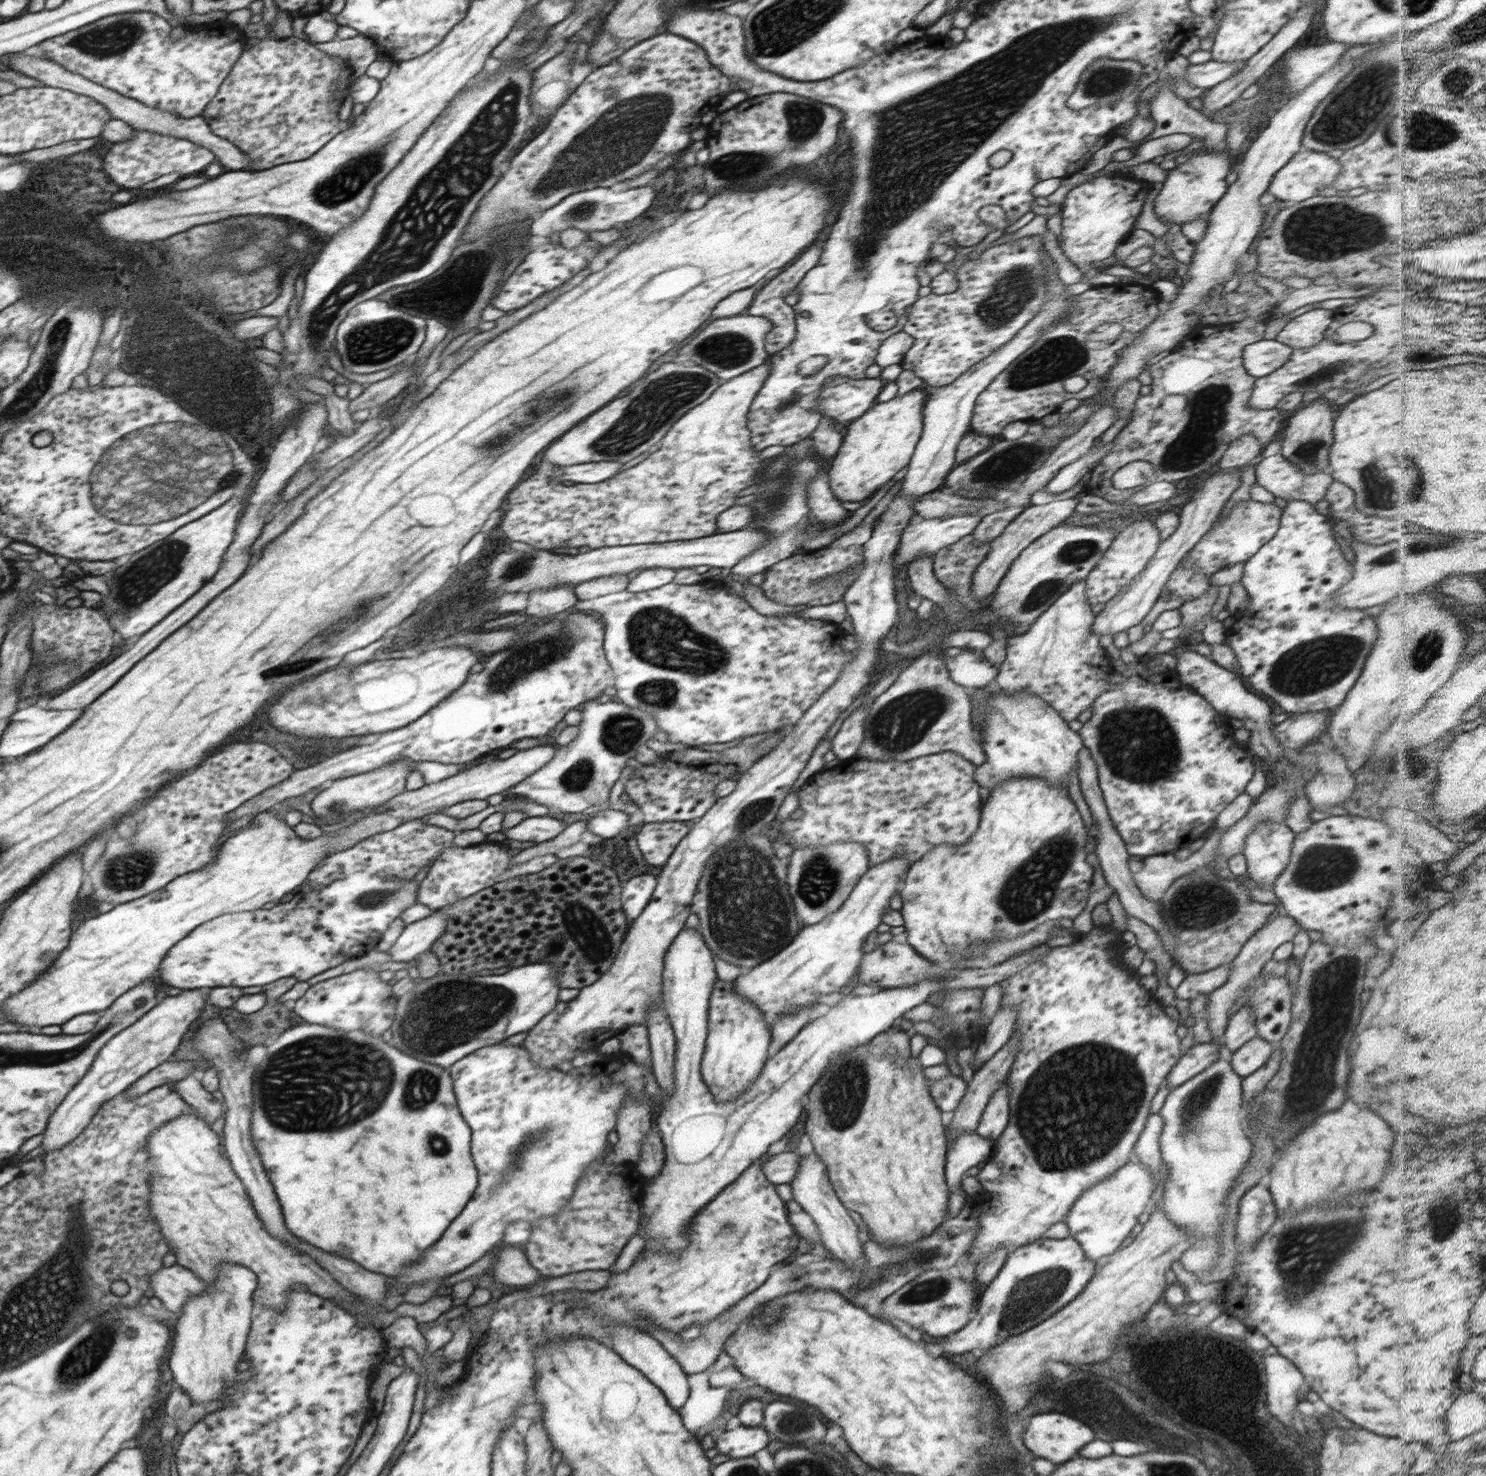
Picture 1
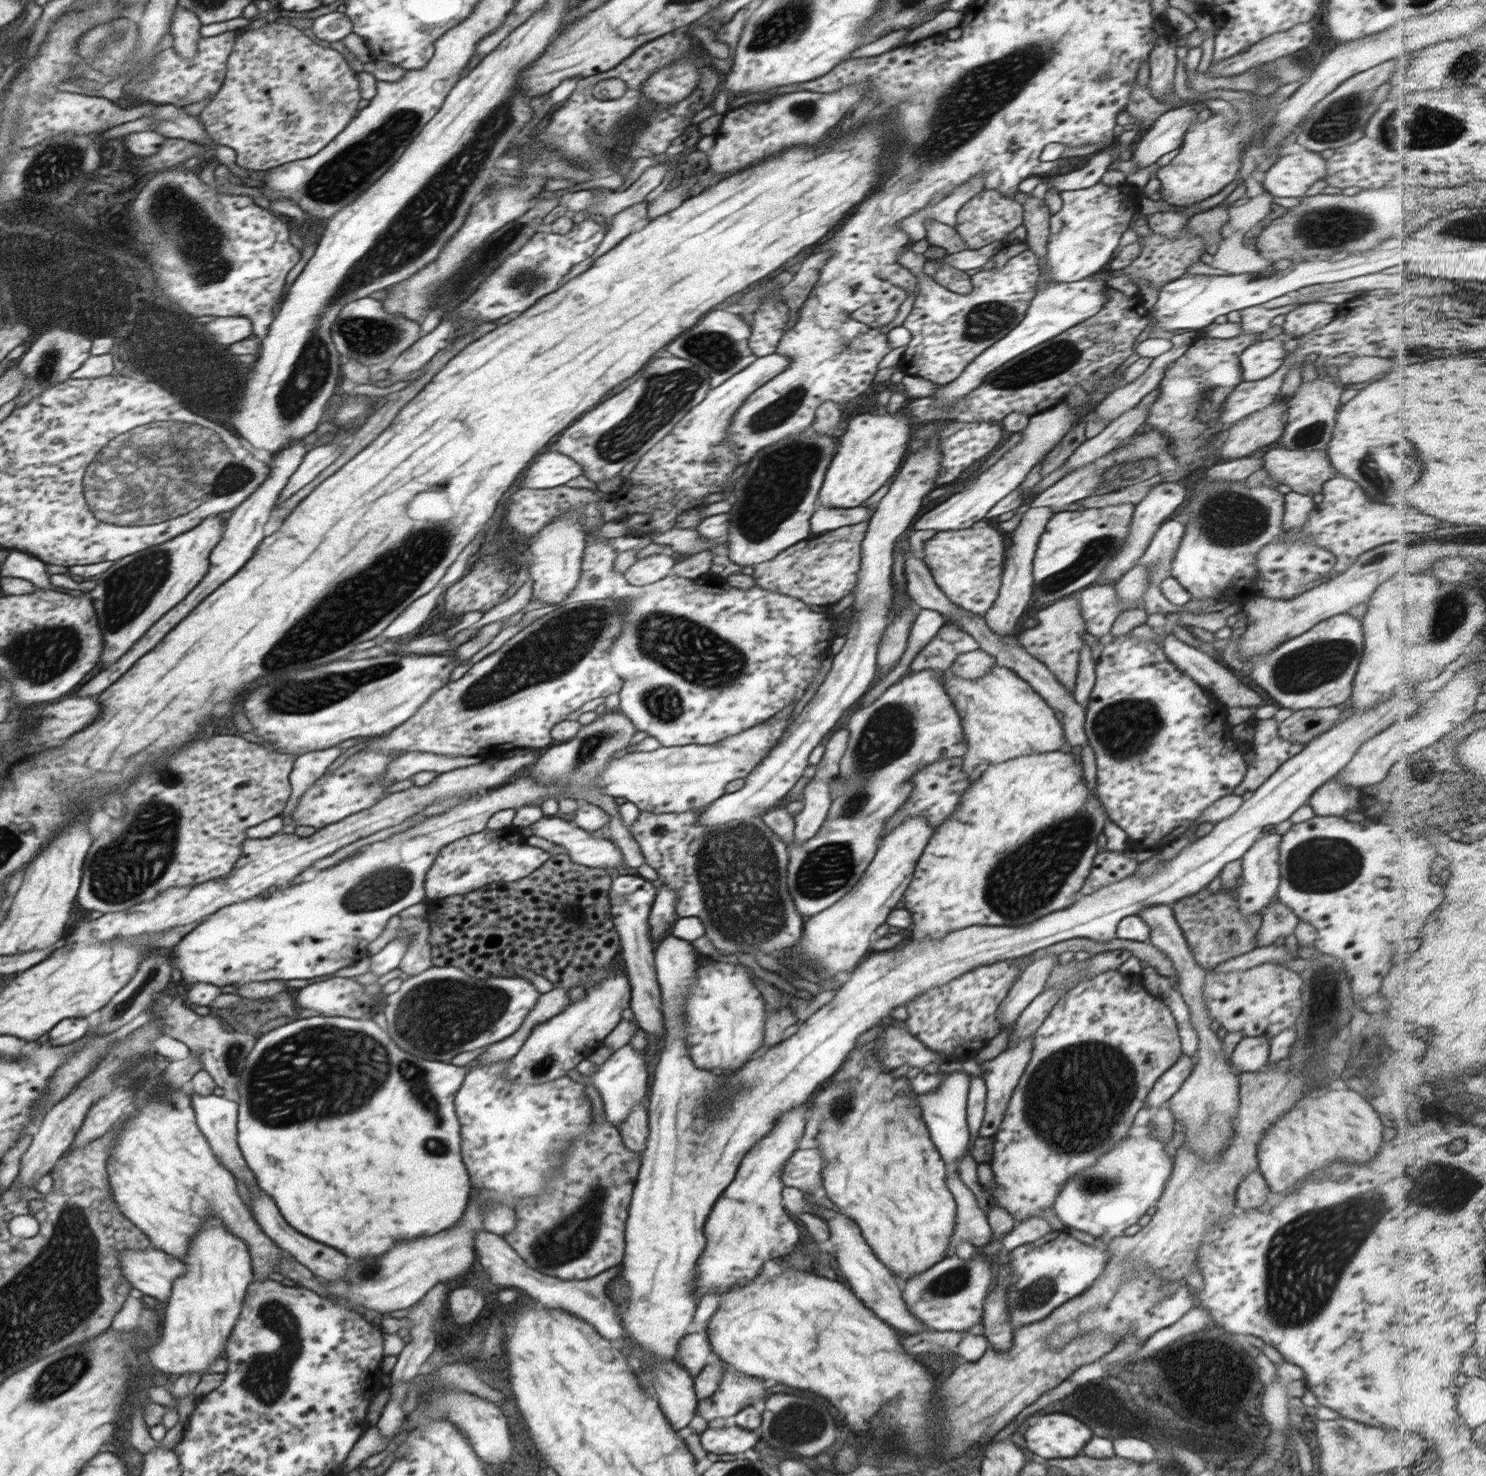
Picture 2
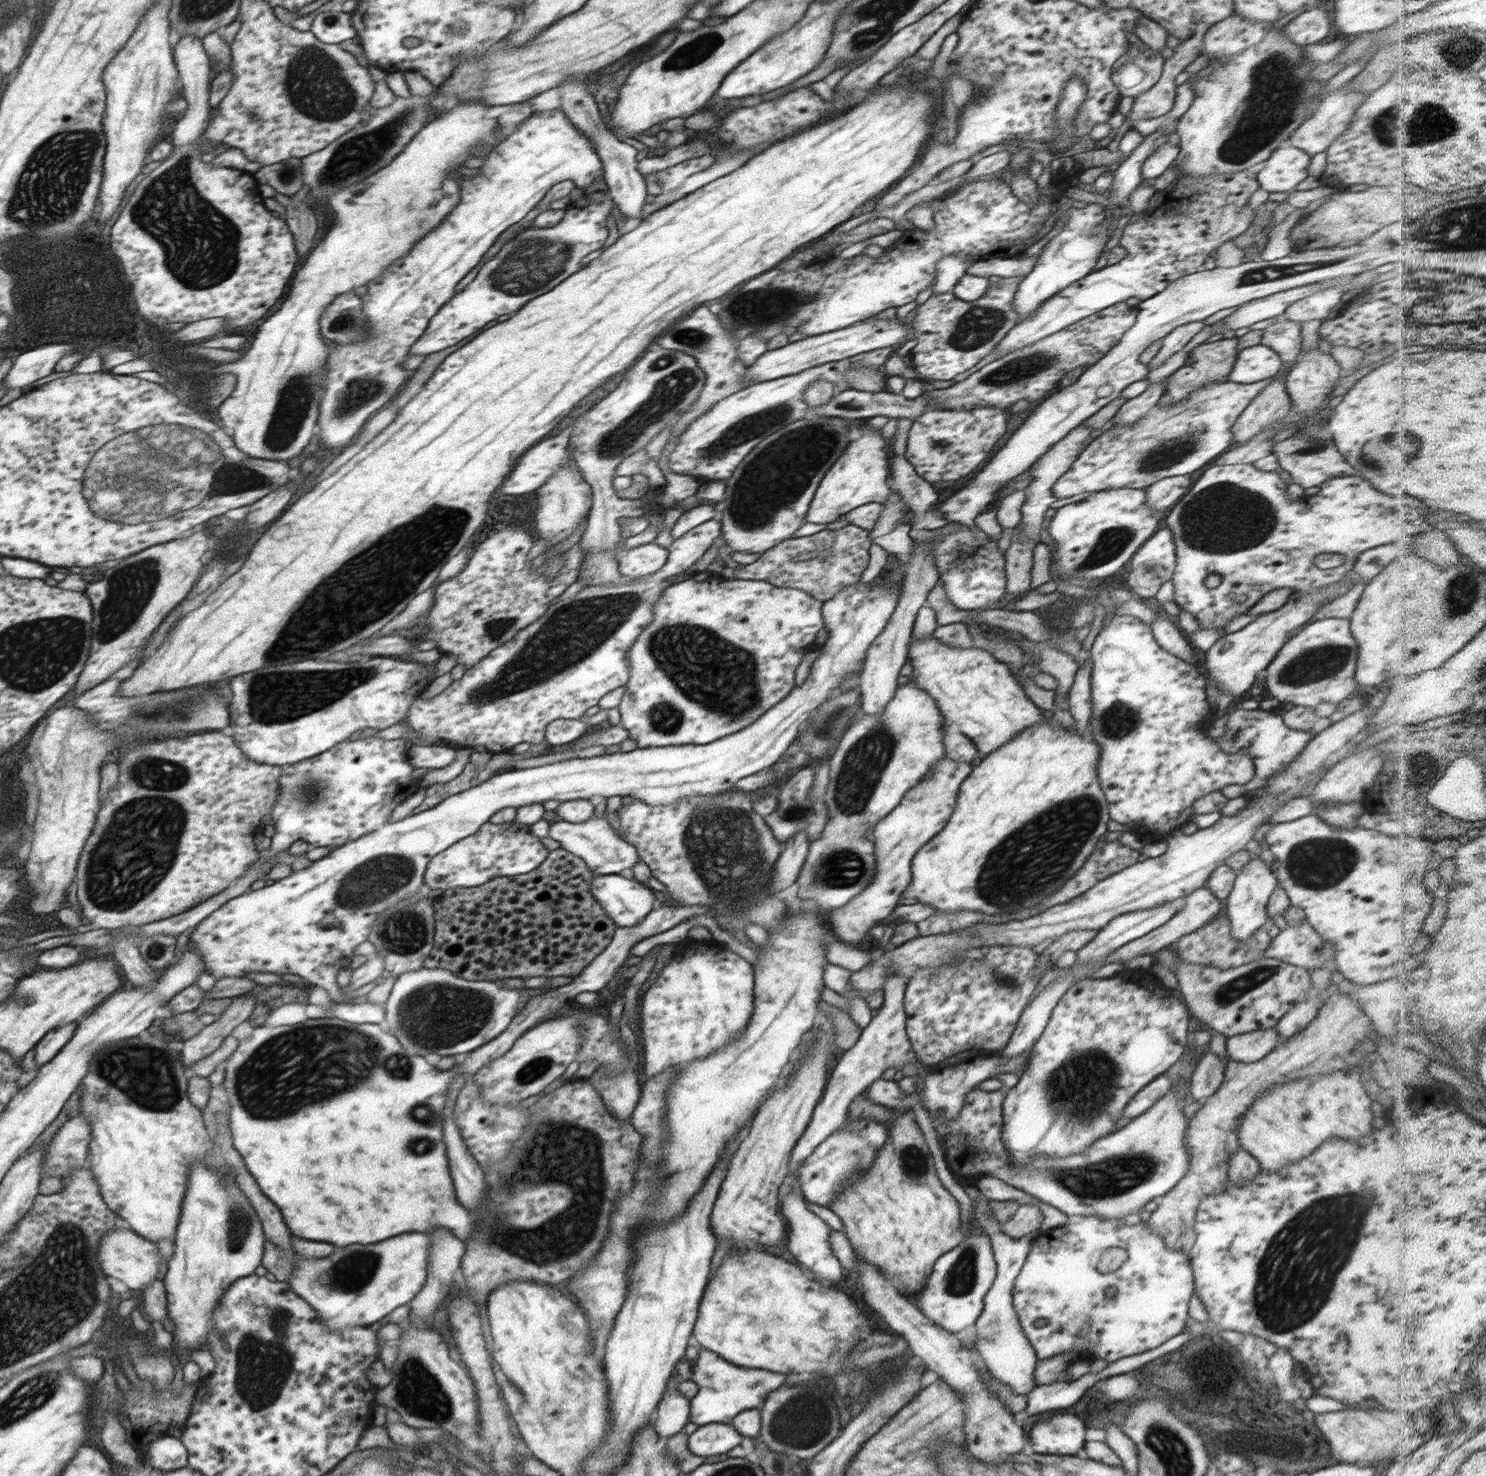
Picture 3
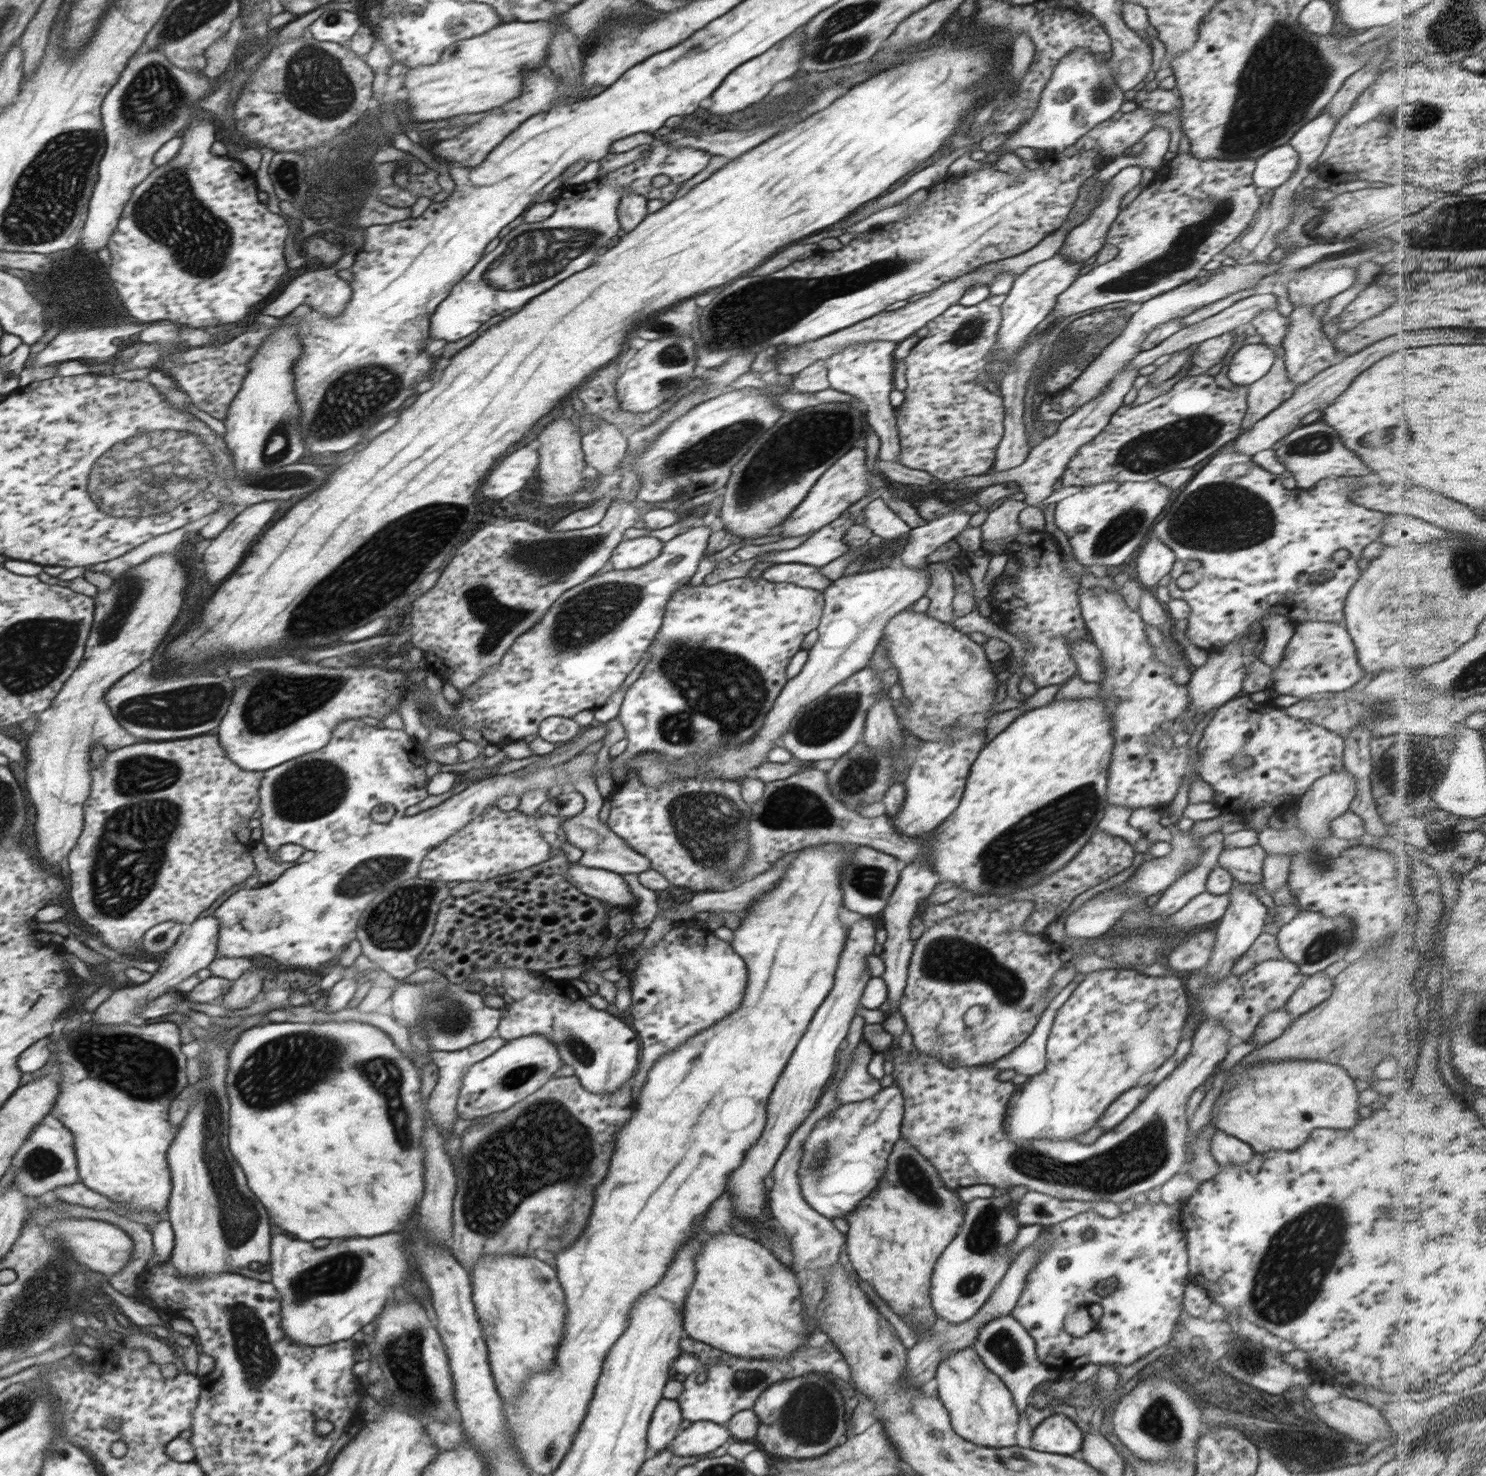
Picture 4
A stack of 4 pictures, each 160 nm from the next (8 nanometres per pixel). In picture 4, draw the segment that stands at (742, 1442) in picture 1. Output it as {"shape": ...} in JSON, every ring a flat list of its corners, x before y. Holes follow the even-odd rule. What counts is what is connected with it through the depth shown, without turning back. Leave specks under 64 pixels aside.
{"shape":[[700,1420,692,1422,686,1429,680,1430,671,1442,670,1448,676,1456,700,1456,700,1454,718,1452,718,1450,723,1452,730,1436,731,1432,726,1424]]}

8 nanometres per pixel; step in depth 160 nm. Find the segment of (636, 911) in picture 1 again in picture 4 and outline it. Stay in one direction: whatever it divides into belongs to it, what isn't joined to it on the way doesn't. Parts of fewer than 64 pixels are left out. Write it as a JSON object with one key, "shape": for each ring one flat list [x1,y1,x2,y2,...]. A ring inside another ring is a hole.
{"shape":[[577,862,572,863,564,878,588,896,608,902,614,911,629,911,636,906,635,896,620,874,602,868,588,868]]}

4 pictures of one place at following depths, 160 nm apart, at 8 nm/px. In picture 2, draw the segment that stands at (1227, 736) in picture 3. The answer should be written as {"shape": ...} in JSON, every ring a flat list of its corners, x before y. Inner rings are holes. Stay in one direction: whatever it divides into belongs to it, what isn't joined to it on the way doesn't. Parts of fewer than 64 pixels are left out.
{"shape":[[1275,719,1249,721,1254,729,1254,738,1250,743,1237,744,1236,748,1241,753,1253,752,1254,760,1247,765,1247,774,1234,795,1242,797,1248,790,1255,791,1264,781,1272,777,1272,774,1280,766,1303,751,1302,744,1292,743,1279,736,1279,722]]}

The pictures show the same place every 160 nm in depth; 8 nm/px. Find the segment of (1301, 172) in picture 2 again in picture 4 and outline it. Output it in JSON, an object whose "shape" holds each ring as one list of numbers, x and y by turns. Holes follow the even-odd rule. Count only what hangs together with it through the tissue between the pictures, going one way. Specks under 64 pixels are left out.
{"shape":[[1289,143,1265,152,1255,161,1254,186,1275,189,1282,186,1298,167,1299,154]]}

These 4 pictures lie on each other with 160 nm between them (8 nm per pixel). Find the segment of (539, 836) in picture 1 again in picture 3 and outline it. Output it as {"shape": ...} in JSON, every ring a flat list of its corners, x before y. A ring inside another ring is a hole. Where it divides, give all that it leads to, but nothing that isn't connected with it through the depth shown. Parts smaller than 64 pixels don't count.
{"shape":[[594,815,584,822,558,820,550,824,549,836,560,842,564,850,584,860,589,870,596,875,620,874,622,870,632,868,639,858,635,846,620,837,604,816]]}

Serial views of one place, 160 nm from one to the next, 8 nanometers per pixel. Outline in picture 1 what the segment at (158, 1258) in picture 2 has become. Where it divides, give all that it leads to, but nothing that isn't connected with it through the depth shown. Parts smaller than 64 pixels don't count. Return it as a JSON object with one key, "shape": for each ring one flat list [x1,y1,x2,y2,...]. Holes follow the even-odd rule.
{"shape":[[178,1263,170,1267,161,1267,152,1277,154,1296,163,1304,179,1314,189,1298,202,1294,207,1289,207,1284,202,1281,189,1268,184,1268]]}

